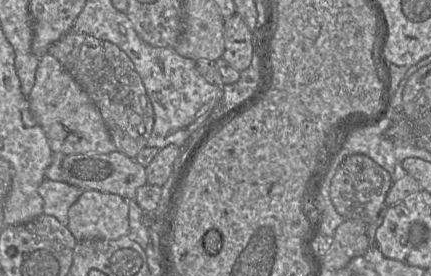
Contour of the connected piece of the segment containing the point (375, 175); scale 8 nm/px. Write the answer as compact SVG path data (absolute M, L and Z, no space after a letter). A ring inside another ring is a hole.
M354 154L346 157L338 167L331 182L330 197L345 220L358 219L371 224L385 206L385 198L391 186L392 176L386 169L366 155Z

